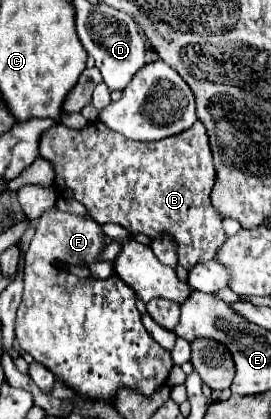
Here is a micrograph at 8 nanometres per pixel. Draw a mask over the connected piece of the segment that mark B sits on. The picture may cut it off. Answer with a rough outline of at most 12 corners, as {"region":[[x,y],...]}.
{"region":[[199,120],[133,142],[59,122],[41,156],[101,224],[175,238],[187,270],[227,240]]}

